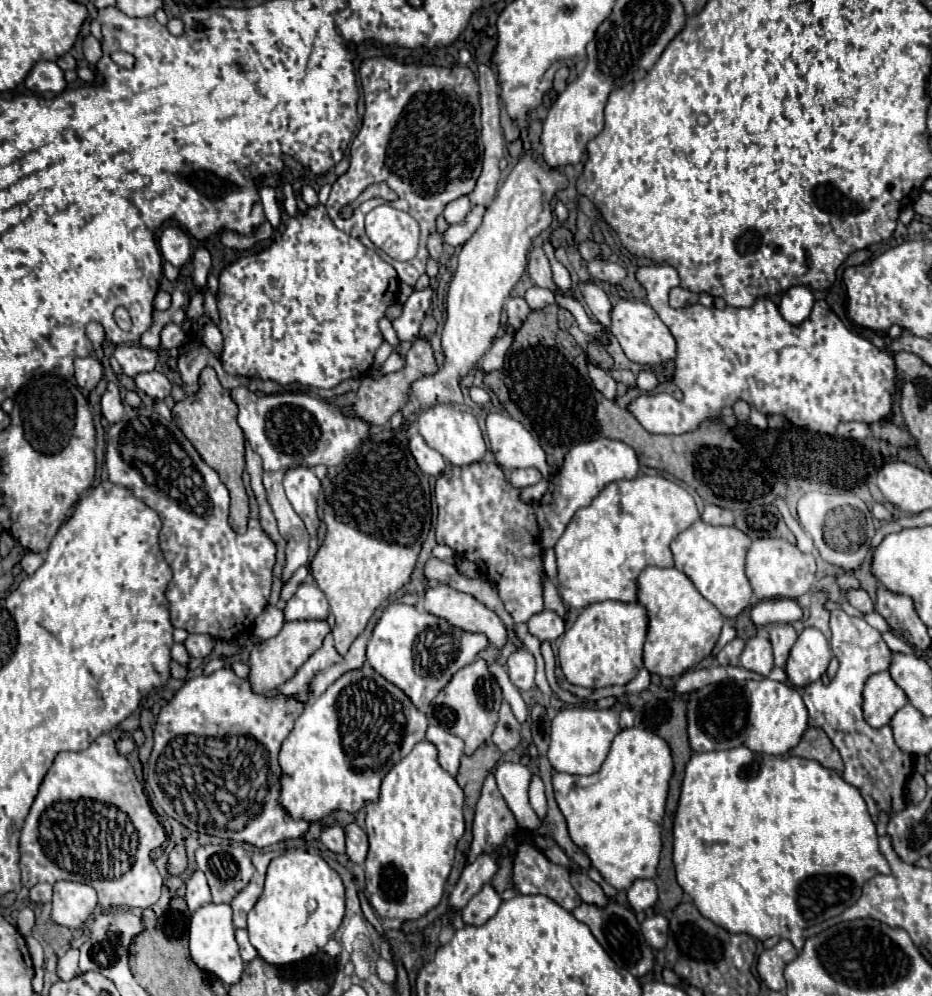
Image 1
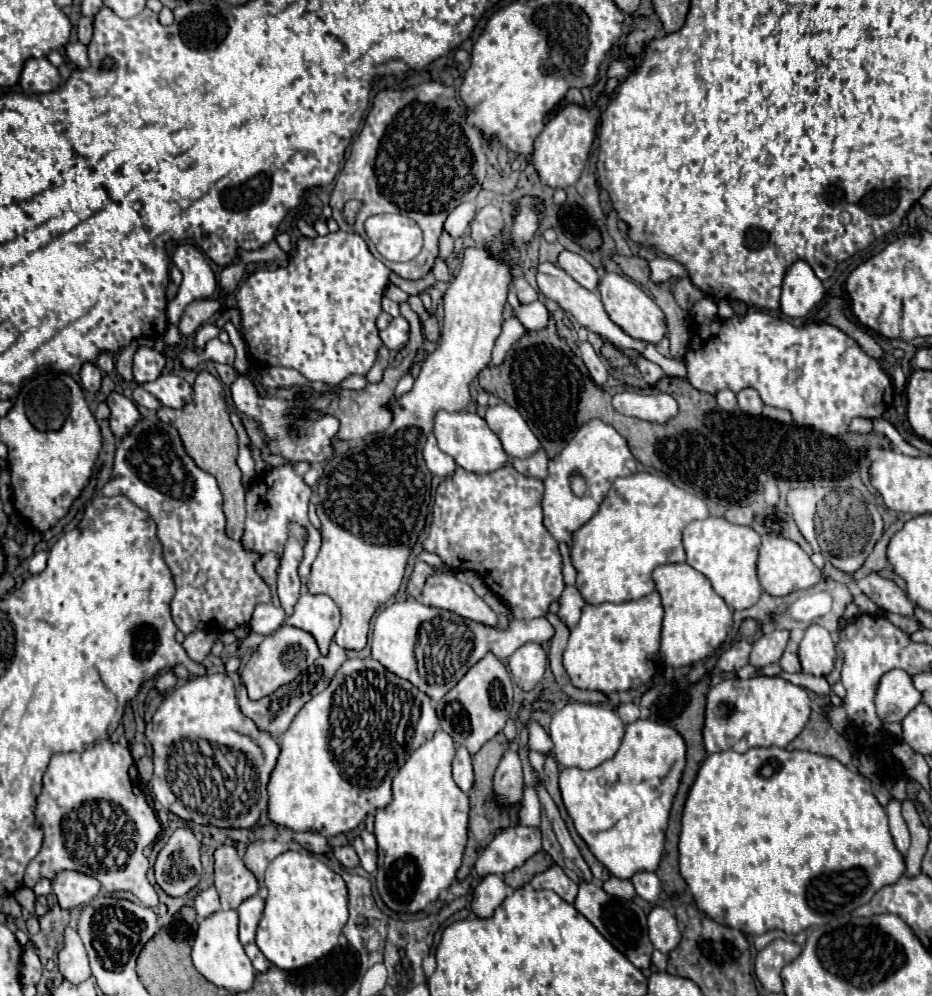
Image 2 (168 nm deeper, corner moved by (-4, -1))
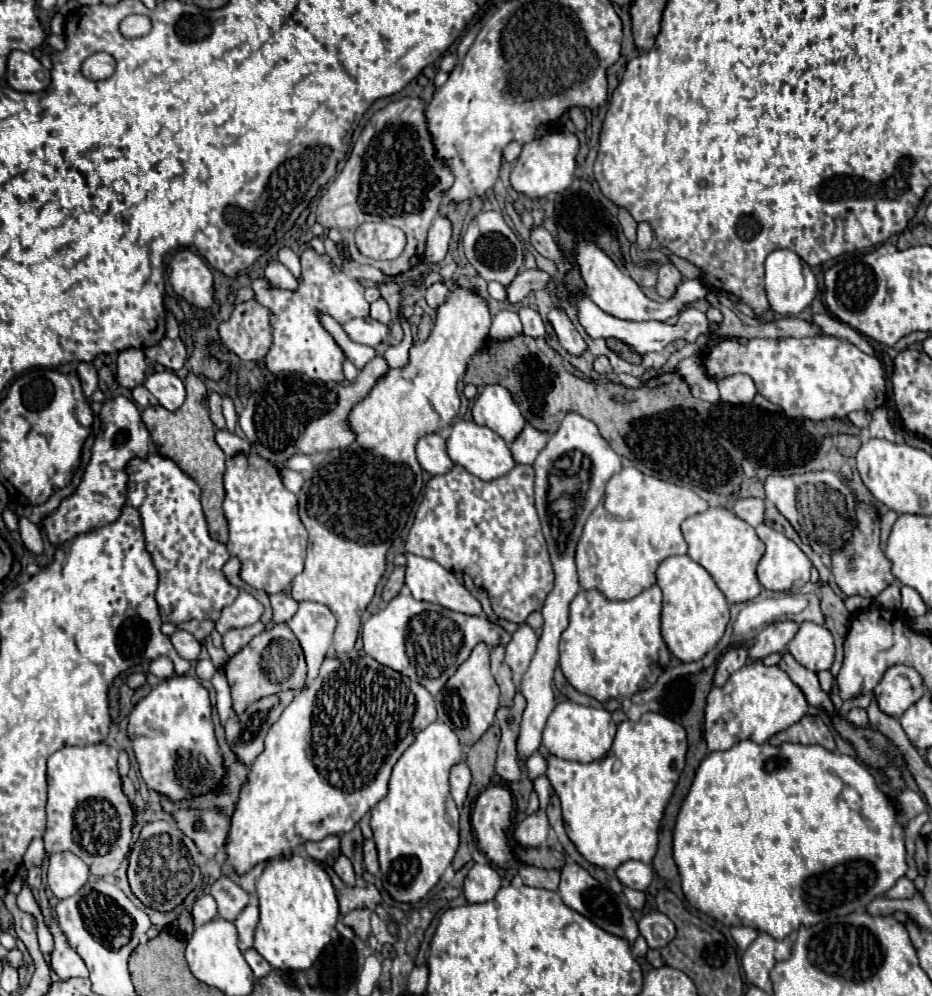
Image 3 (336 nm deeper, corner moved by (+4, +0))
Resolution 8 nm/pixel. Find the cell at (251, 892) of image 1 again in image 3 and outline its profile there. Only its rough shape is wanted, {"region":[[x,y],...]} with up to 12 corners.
{"region":[[247,905],[235,919],[239,949],[253,947],[259,907]]}

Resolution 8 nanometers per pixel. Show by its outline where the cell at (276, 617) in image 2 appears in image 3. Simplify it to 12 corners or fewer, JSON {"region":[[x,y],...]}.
{"region":[[241,593],[215,623],[223,635],[261,619],[263,605]]}

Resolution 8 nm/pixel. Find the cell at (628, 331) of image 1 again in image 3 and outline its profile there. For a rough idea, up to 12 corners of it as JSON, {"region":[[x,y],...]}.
{"region":[[581,241],[577,265],[587,295],[627,321],[667,321],[703,299],[699,279],[657,303],[595,243]]}

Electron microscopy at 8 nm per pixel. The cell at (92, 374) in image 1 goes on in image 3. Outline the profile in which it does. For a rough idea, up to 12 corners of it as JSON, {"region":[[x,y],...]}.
{"region":[[79,363],[77,375],[83,393],[91,397],[97,389],[97,369]]}

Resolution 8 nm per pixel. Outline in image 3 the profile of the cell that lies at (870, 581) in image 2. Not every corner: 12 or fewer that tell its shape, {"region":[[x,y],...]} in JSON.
{"region":[[857,503],[853,539],[833,553],[845,595],[877,597],[893,583],[879,517]]}

